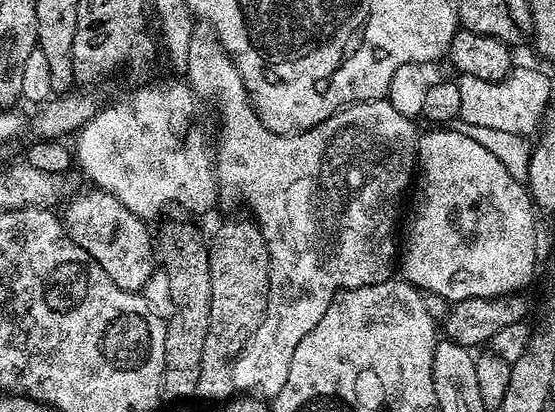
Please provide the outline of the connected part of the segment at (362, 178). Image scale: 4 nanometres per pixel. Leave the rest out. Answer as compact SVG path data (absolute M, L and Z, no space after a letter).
M196 32L188 44L188 64L184 71L185 81L199 99L207 98L214 102L218 109L218 118L222 123L218 126L218 142L216 138L216 149L214 152L214 171L218 174L218 196L224 203L242 201L247 206L249 213L257 222L264 240L268 244L268 256L270 257L270 295L268 296L268 308L264 312L264 320L260 328L246 341L246 347L238 353L238 359L232 368L232 380L234 389L238 392L253 392L258 396L273 396L284 388L284 380L288 380L288 364L292 364L292 352L304 336L312 328L316 328L320 316L328 312L332 300L343 290L371 286L387 281L391 277L390 269L396 266L396 242L394 246L394 233L398 230L398 209L402 206L402 197L406 189L411 189L412 179L416 174L416 163L418 160L418 135L419 131L414 130L415 123L411 119L401 115L387 100L377 102L354 102L350 106L344 106L330 115L328 120L316 124L311 130L301 130L299 134L277 134L272 132L258 119L258 111L254 103L250 101L250 94L246 91L244 80L236 68L236 64L230 59L226 49L219 44L213 33Z

